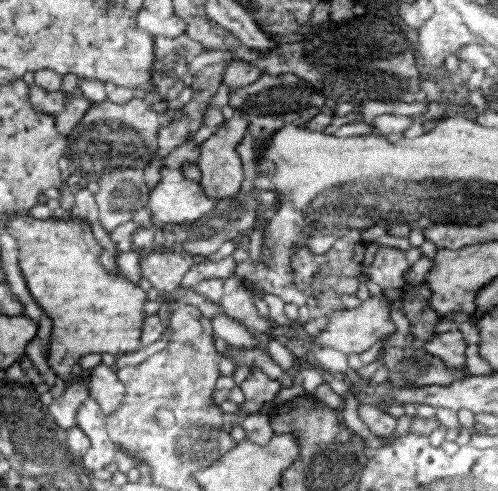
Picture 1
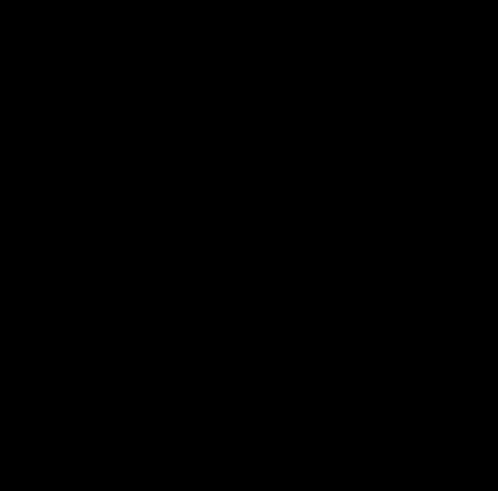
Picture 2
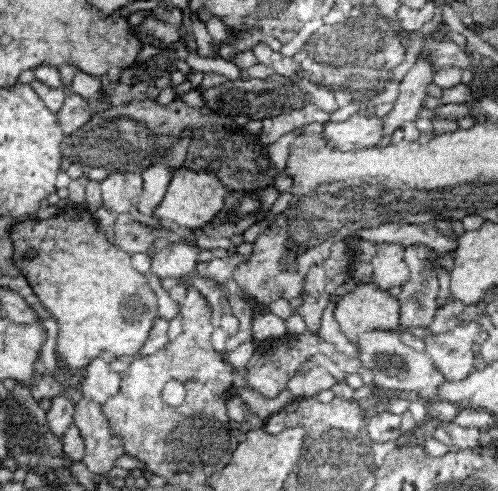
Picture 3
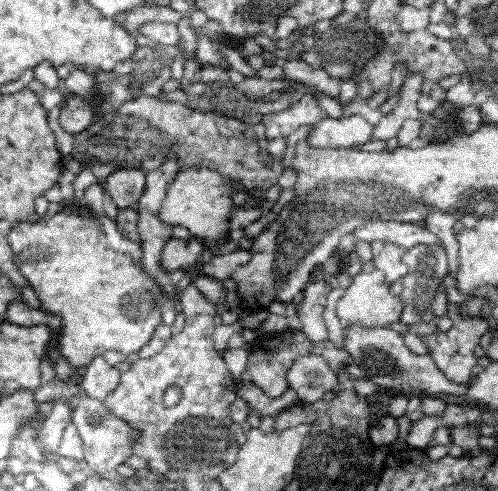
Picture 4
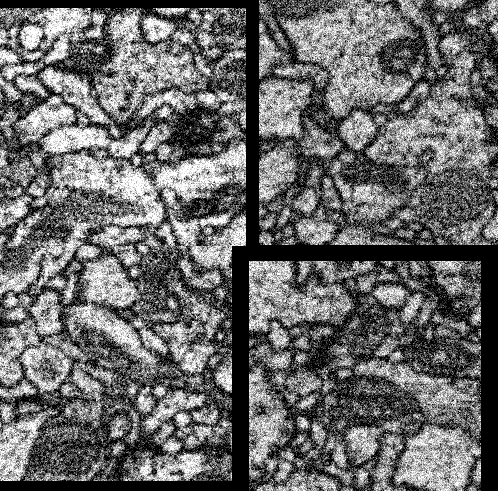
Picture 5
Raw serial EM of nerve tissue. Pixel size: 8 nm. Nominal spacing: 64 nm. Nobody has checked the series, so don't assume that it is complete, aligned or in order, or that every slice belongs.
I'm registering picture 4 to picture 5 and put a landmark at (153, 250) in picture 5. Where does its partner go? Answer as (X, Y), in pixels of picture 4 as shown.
(420, 260)

